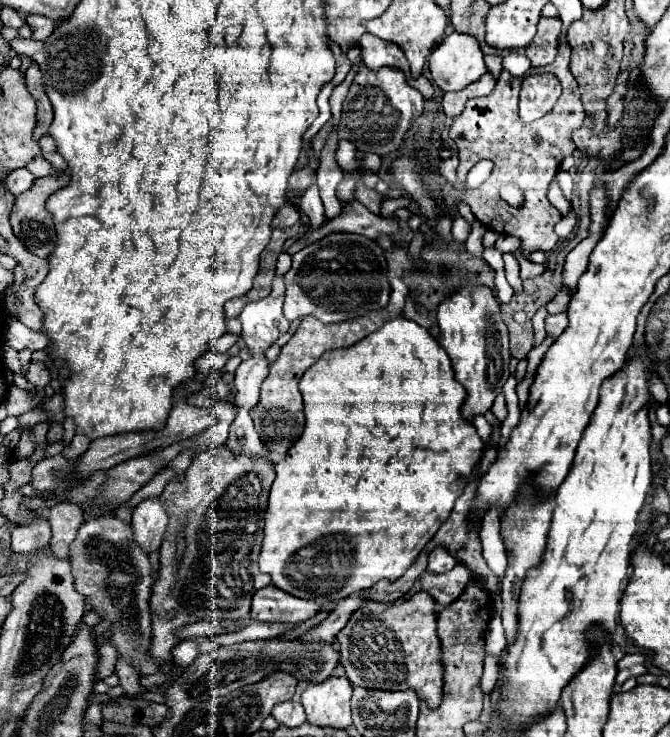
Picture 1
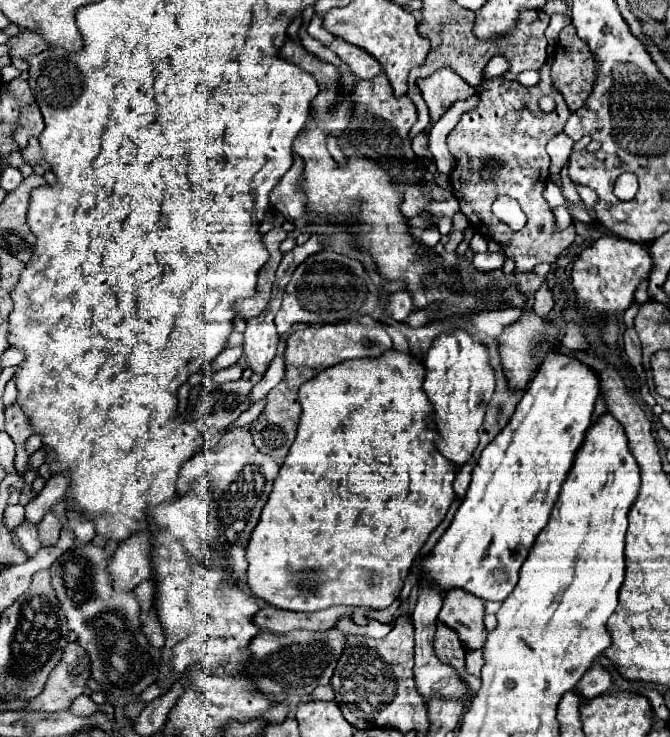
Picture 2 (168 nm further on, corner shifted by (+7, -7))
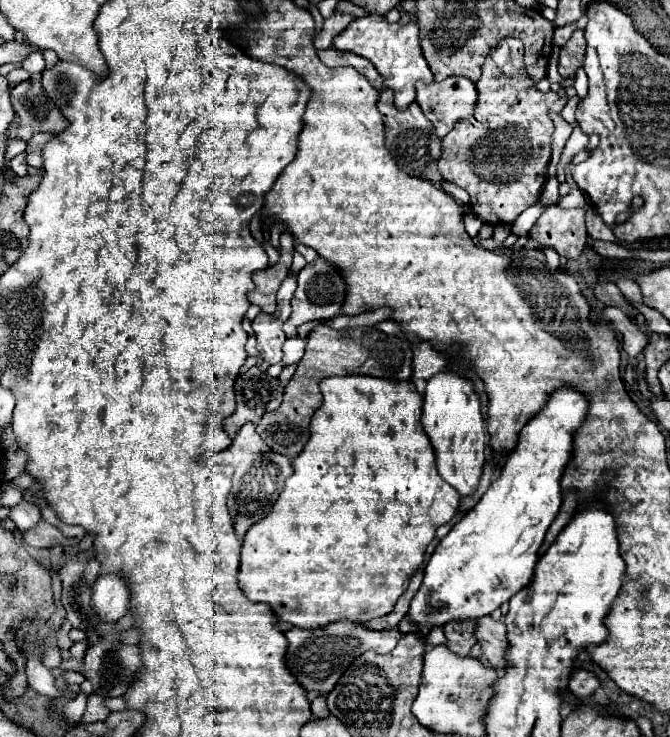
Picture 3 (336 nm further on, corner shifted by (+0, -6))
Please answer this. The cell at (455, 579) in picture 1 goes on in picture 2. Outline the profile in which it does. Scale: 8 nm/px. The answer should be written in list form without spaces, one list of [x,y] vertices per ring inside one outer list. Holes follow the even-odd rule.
[[[451,590],[439,612],[439,620],[447,622],[447,626],[459,634],[459,640],[467,650],[479,650],[485,644],[487,630],[483,626],[483,616],[483,600],[465,590]]]

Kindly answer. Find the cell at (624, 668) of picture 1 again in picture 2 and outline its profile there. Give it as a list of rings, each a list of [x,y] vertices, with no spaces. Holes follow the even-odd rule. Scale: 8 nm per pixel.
[[[593,664],[587,670],[587,674],[583,674],[583,678],[577,682],[573,692],[585,700],[591,700],[591,698],[607,692],[609,688],[611,688],[611,674],[601,664]]]

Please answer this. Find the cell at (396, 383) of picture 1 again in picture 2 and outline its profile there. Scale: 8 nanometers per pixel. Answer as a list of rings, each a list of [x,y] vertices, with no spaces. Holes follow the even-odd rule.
[[[389,350],[383,354],[383,358],[361,358],[353,362],[343,362],[339,366],[331,366],[329,370],[323,370],[313,380],[307,380],[299,388],[299,400],[303,406],[301,422],[297,428],[297,438],[285,456],[285,462],[273,482],[273,490],[269,494],[269,500],[261,512],[261,518],[251,532],[249,544],[245,548],[245,558],[249,562],[247,568],[247,586],[253,596],[267,602],[273,608],[279,610],[291,610],[291,612],[315,612],[323,610],[335,604],[347,604],[347,606],[365,606],[371,610],[383,610],[393,600],[399,598],[399,592],[403,588],[403,582],[413,566],[415,556],[427,542],[429,534],[439,526],[439,522],[445,518],[449,506],[455,500],[453,492],[453,480],[455,480],[455,466],[445,462],[445,458],[435,450],[435,426],[431,422],[431,404],[427,402],[427,394],[423,392],[423,374],[425,366],[417,362],[411,354]],[[293,572],[309,572],[313,576],[293,576]]]

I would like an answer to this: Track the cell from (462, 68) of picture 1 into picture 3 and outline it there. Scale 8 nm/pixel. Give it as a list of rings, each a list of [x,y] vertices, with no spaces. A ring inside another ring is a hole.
[[[452,75],[440,83],[434,81],[416,89],[416,103],[432,121],[434,133],[442,139],[460,119],[472,115],[478,103],[478,91],[466,77]]]

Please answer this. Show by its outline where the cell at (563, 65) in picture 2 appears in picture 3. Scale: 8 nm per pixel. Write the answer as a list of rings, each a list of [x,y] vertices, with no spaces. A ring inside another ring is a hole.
[[[576,29],[572,33],[572,37],[568,39],[568,43],[562,47],[560,51],[560,63],[558,63],[558,71],[564,79],[572,79],[576,75],[578,69],[582,69],[584,65],[584,53],[586,53],[586,39],[584,39],[584,31]]]

